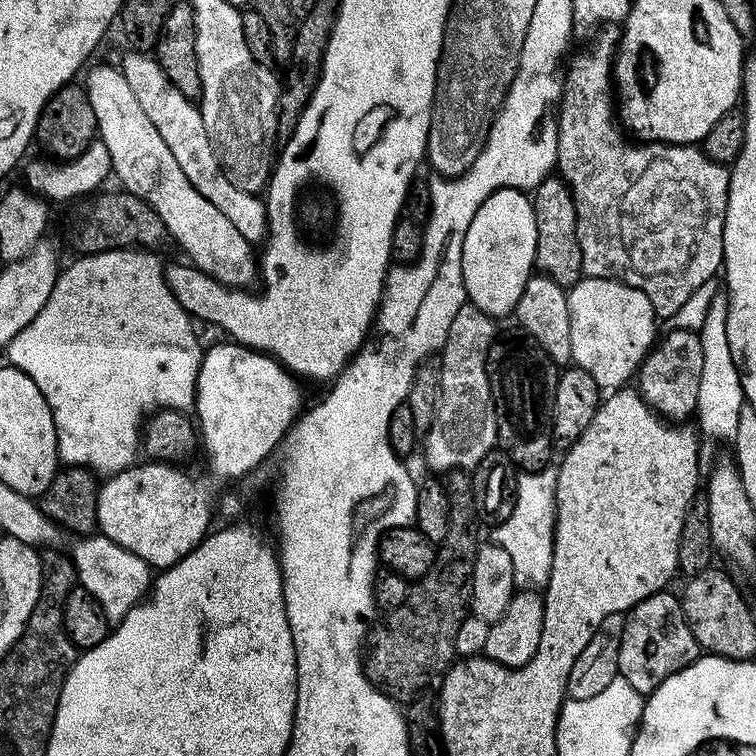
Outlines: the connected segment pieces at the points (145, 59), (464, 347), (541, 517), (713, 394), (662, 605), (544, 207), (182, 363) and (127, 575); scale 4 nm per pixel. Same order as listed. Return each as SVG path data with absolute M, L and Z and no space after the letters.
M128 50L124 56L124 64L122 63L122 71L126 82L130 82L130 90L134 90L134 98L138 98L138 106L142 106L146 118L154 122L154 130L162 134L162 142L170 146L170 154L174 154L178 166L182 166L182 174L190 178L190 186L194 186L194 190L198 190L198 194L202 194L202 198L212 203L221 214L226 214L226 218L234 222L238 234L242 234L242 238L246 238L249 244L259 245L259 240L261 243L268 231L265 201L259 195L243 192L226 178L206 132L199 107L186 99L182 90L178 90L178 86L170 82L170 78L166 78L162 66L151 55L139 50Z
M466 302L454 314L454 322L450 322L450 334L446 334L446 342L438 356L440 369L440 393L434 406L434 422L430 422L430 430L423 433L424 460L436 472L447 474L457 470L473 470L486 458L486 454L497 447L496 426L498 423L498 401L492 395L492 383L488 381L488 361L492 348L492 339L496 336L493 317L487 316L478 306Z
M550 464L521 471L515 477L513 510L506 521L493 529L493 541L506 550L514 566L515 582L522 588L545 587L553 566L558 472L559 469Z
M725 293L714 297L702 322L702 330L698 335L703 348L702 379L699 382L698 402L696 403L696 419L700 424L699 470L702 474L712 471L717 461L720 442L729 443L736 436L738 430L738 416L745 407L746 401L741 386L730 344L727 341L726 322L729 318L728 297Z
M668 590L656 592L635 604L624 618L622 646L618 650L618 675L641 694L650 694L662 686L666 678L693 664L702 652L684 616L681 597L671 596L670 593Z
M558 176L543 180L533 189L532 209L535 216L536 239L536 268L543 274L556 281L563 288L572 287L583 279L582 250L577 234L577 208L568 184Z
M109 248L107 252L81 255L79 257L81 260L74 261L69 268L67 265L61 271L46 306L42 306L42 310L38 310L34 322L30 322L30 326L22 329L6 346L7 363L20 371L24 371L26 375L32 378L34 385L38 386L42 396L49 404L50 414L53 415L54 426L57 430L59 459L68 466L89 468L92 473L99 474L104 478L115 476L123 468L137 463L138 453L142 448L142 429L149 414L162 408L188 410L196 403L198 370L205 349L200 348L200 340L196 337L195 330L192 329L193 321L184 311L182 305L174 298L172 291L168 289L168 284L164 280L165 265L160 264L156 255L157 253L152 250L133 250L130 248Z
M84 534L77 540L80 541L73 546L70 559L72 565L76 568L76 579L79 587L84 588L93 596L108 621L118 622L134 605L141 603L145 599L154 579L153 569L148 567L145 560L138 558L138 554L130 554L130 550L118 546L110 538L106 538L102 534Z

